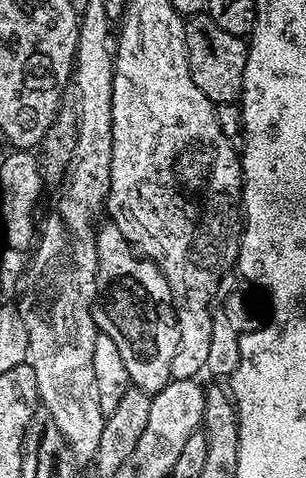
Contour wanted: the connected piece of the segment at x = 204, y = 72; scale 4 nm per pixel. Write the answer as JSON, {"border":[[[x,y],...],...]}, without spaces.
{"border":[[[193,17],[185,24],[185,48],[187,65],[191,69],[191,81],[199,85],[199,93],[214,105],[240,100],[243,85],[243,69],[249,52],[246,40],[240,35],[226,33],[208,17]]]}

